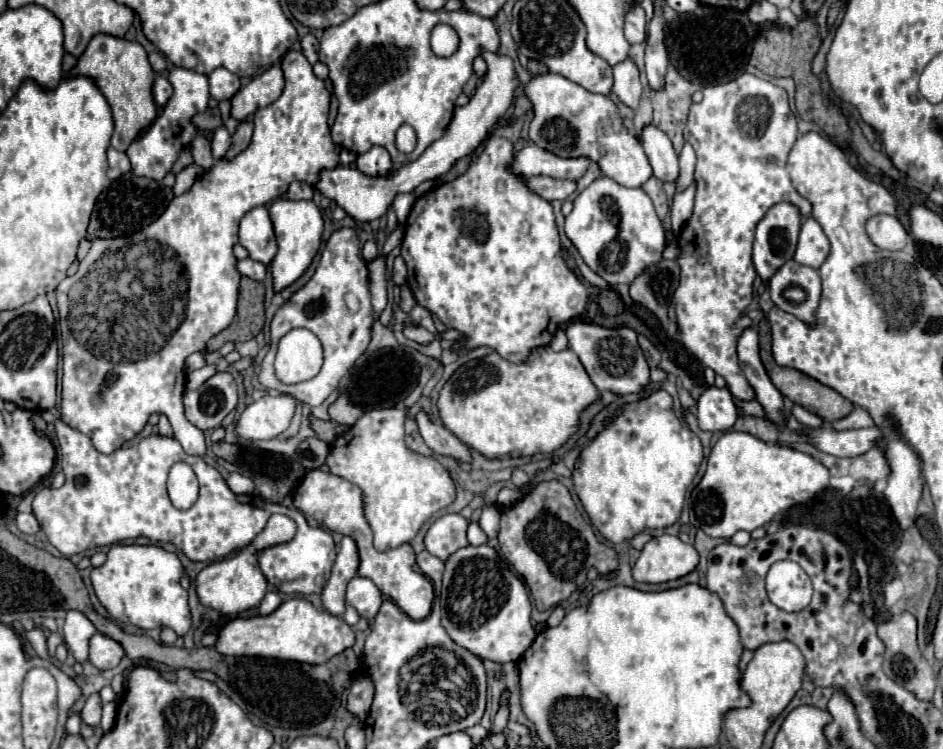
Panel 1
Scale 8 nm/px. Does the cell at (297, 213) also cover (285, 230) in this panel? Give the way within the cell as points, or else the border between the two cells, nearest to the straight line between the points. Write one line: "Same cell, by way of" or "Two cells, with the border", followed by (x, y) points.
Same cell, by way of (295, 223)

